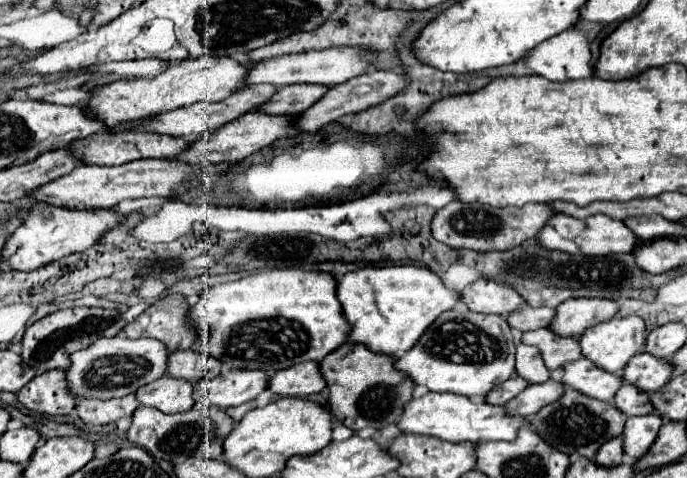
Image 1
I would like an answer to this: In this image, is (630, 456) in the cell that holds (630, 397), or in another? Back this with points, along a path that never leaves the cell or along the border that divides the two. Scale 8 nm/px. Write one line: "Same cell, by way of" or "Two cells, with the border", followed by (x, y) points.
Two cells, with the border (625, 419), (628, 417), (655, 413)

